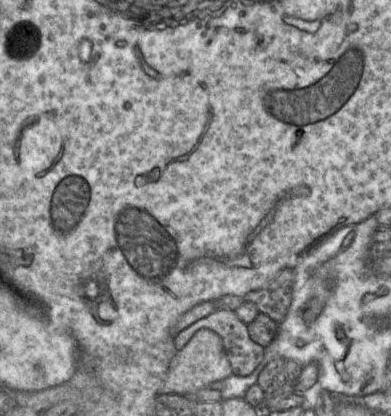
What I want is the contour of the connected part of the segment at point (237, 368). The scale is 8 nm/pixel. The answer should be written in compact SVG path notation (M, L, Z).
M216 309L179 332L174 337L176 350L182 349L202 328L212 330L221 338L232 374L248 376L262 361L264 348L251 340L247 325L228 309Z

